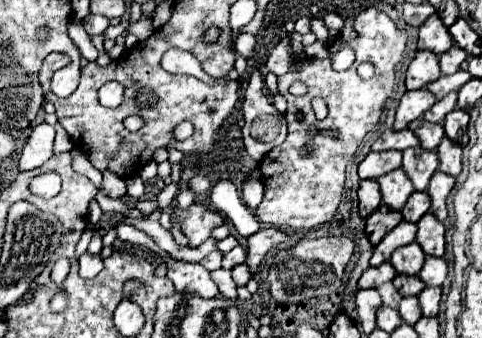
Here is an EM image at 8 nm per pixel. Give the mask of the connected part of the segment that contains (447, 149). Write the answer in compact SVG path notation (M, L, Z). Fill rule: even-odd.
M442 139L442 143L438 145L438 159L440 159L440 171L452 177L460 175L462 169L462 147L456 141L450 139Z

